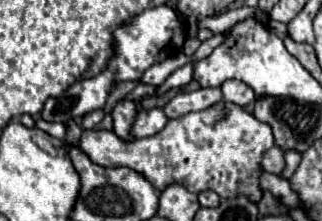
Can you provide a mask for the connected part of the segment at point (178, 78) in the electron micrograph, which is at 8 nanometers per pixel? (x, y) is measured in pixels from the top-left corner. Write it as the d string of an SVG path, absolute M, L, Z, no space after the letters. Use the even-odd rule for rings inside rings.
M187 63L187 65L183 65L181 69L177 69L177 71L159 87L157 93L165 93L165 91L169 91L171 87L183 87L183 85L187 85L191 79L193 79L193 63Z

